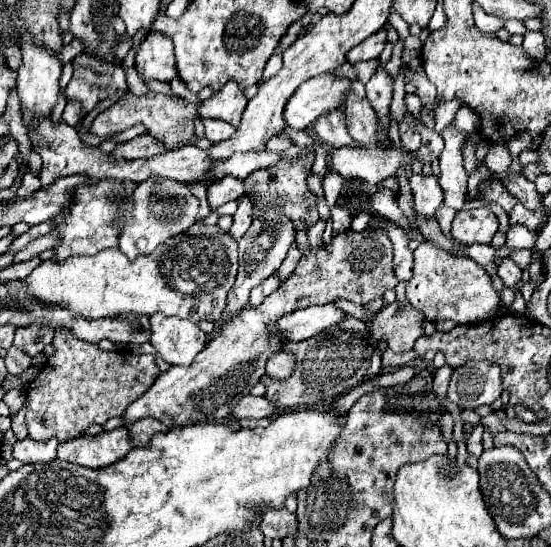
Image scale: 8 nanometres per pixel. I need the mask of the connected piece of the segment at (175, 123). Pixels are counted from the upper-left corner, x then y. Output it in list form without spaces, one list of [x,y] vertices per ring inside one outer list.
[[[129,93],[129,97],[125,97],[125,101],[115,101],[107,111],[97,115],[89,127],[89,133],[107,137],[113,133],[121,133],[137,123],[145,123],[149,135],[161,139],[167,149],[177,149],[181,145],[191,145],[191,139],[195,135],[193,119],[199,117],[197,105],[199,103],[189,103],[185,99],[173,99],[173,97],[167,97],[161,93],[149,93],[145,97],[137,97],[137,95]]]

